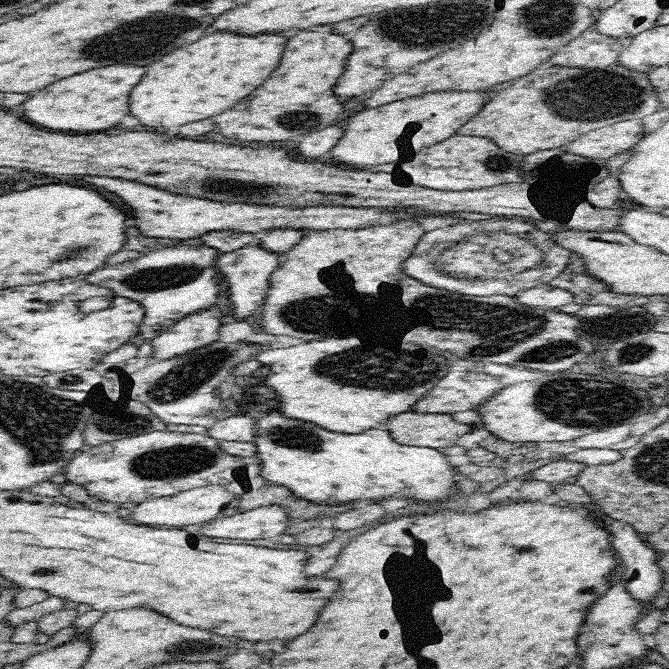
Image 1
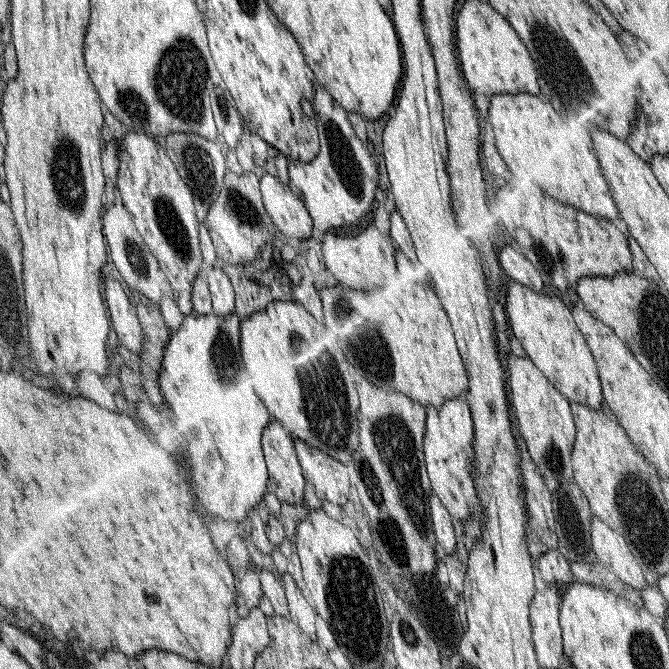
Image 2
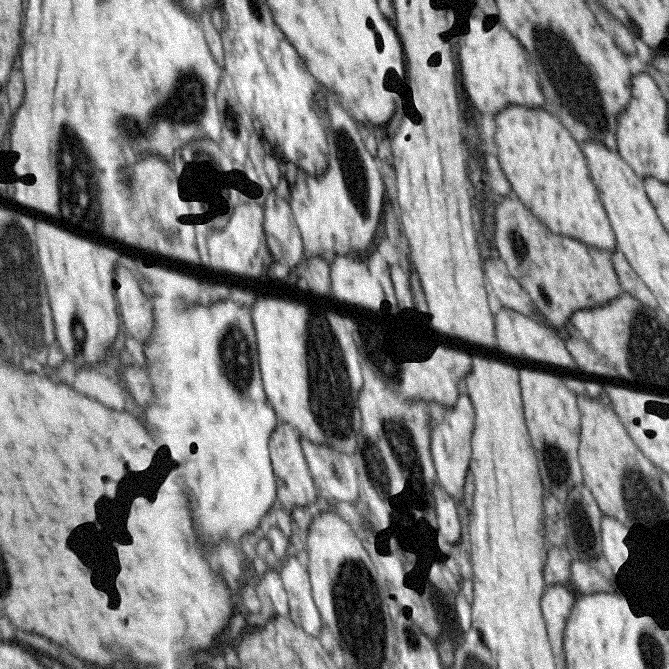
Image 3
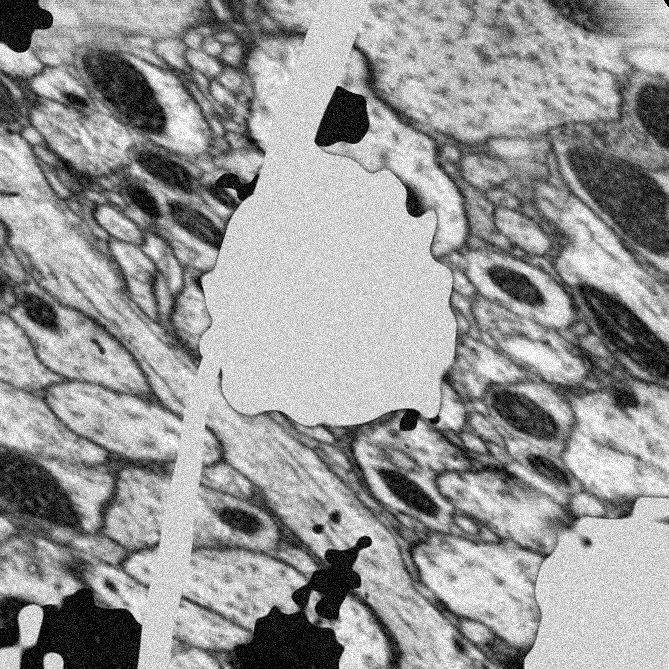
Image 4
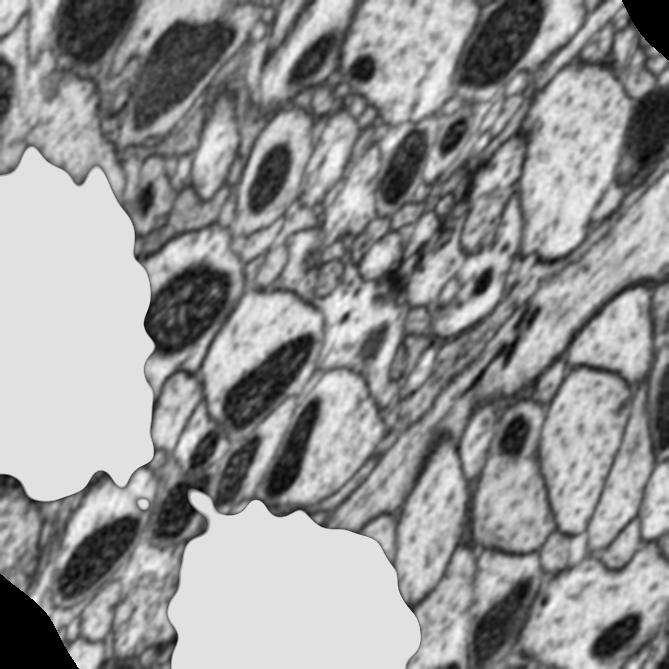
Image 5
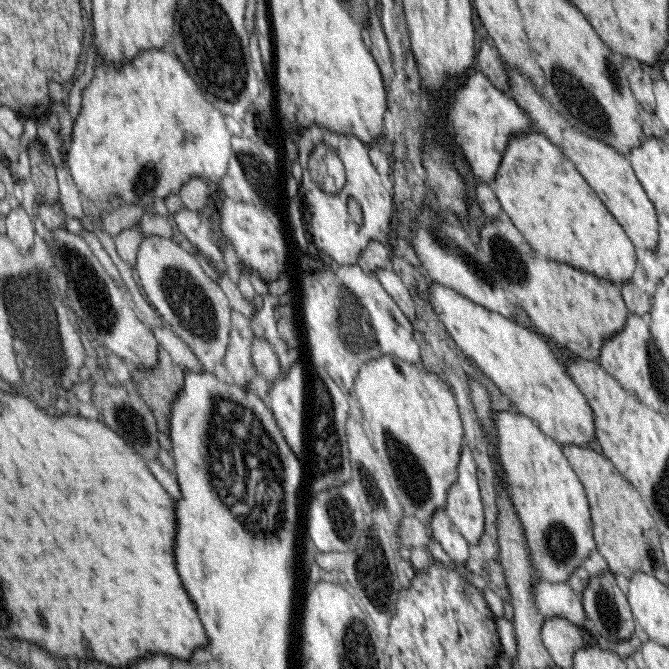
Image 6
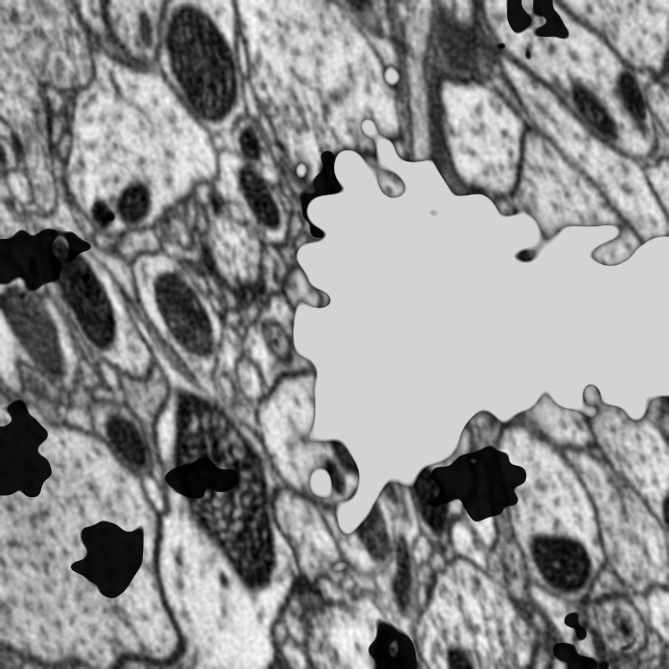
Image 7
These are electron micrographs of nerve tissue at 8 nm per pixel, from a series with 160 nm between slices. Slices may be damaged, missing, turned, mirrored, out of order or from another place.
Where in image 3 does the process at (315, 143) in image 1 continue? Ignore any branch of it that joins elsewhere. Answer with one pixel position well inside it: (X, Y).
(505, 291)

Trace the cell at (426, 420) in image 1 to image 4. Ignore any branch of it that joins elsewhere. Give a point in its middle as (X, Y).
(244, 161)

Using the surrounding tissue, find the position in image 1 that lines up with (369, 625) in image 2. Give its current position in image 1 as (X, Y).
(626, 387)

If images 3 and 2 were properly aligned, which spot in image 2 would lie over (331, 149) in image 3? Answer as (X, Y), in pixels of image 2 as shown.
(331, 147)

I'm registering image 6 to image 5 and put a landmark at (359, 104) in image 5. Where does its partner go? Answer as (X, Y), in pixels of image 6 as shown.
(175, 180)

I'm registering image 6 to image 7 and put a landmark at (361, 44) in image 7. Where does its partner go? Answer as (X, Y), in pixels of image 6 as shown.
(349, 44)

